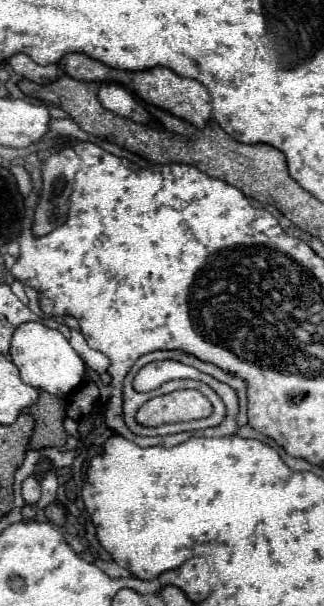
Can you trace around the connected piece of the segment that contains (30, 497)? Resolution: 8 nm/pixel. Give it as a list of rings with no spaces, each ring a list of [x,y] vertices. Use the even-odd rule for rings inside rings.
[[[33,475],[23,481],[23,497],[27,503],[35,503],[41,497],[41,487]]]

